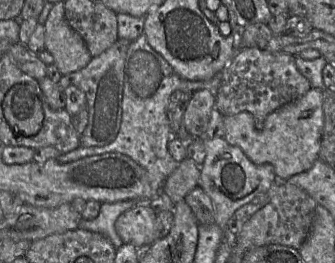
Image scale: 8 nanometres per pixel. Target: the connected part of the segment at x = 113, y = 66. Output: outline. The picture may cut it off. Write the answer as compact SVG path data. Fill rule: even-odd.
M118 39L106 51L96 57L92 57L87 66L79 71L62 75L59 80L58 85L61 91L64 91L70 85L75 85L85 93L88 123L81 135L82 146L105 146L113 142L118 135L122 118L124 65L127 48L130 43Z

